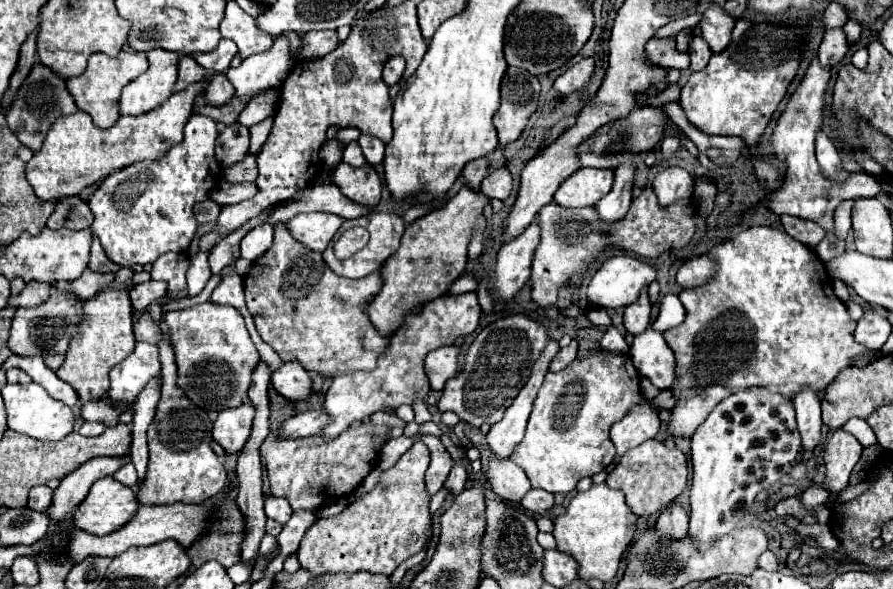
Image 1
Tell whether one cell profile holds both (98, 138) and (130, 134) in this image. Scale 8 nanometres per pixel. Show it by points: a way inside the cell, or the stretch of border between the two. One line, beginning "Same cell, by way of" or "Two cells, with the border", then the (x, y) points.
Same cell, by way of (106, 134)

